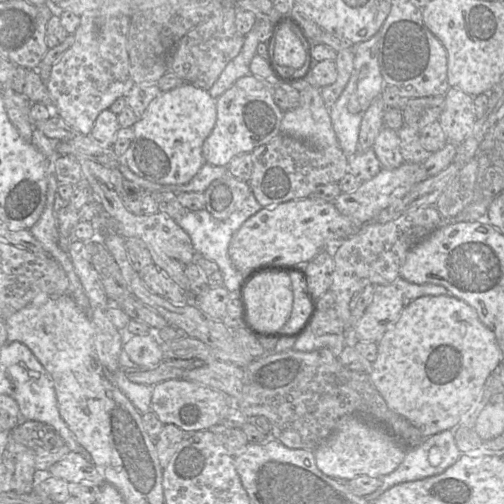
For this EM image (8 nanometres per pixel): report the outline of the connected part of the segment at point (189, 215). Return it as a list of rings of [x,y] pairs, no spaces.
[[[251,192],[243,203],[242,209],[232,214],[225,221],[216,220],[205,209],[199,211],[188,211],[180,219],[174,219],[177,224],[190,236],[197,256],[202,256],[208,260],[214,261],[221,270],[224,287],[231,293],[236,293],[237,296],[240,296],[249,277],[244,277],[242,273],[234,267],[229,256],[229,246],[232,237],[241,228],[243,223],[261,209],[262,206],[258,203],[254,194]]]

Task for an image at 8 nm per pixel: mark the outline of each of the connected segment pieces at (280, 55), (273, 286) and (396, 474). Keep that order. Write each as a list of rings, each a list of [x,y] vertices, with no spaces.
[[[288,24],[280,26],[268,42],[270,59],[277,66],[300,69],[306,63],[308,68],[309,56],[302,34],[292,29]]]
[[[285,273],[260,274],[247,285],[244,298],[250,323],[263,333],[279,333],[293,307],[290,276]]]
[[[451,431],[425,438],[417,447],[409,448],[402,463],[382,477],[380,487],[365,498],[371,503],[392,486],[438,475],[453,465],[461,455]]]

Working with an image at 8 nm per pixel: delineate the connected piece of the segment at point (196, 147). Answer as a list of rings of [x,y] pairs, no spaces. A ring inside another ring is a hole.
[[[184,82],[177,88],[162,92],[147,107],[144,114],[132,126],[134,138],[128,150],[120,157],[137,176],[161,185],[181,185],[188,183],[206,163],[202,146],[212,132],[217,119],[216,99],[207,90]]]

